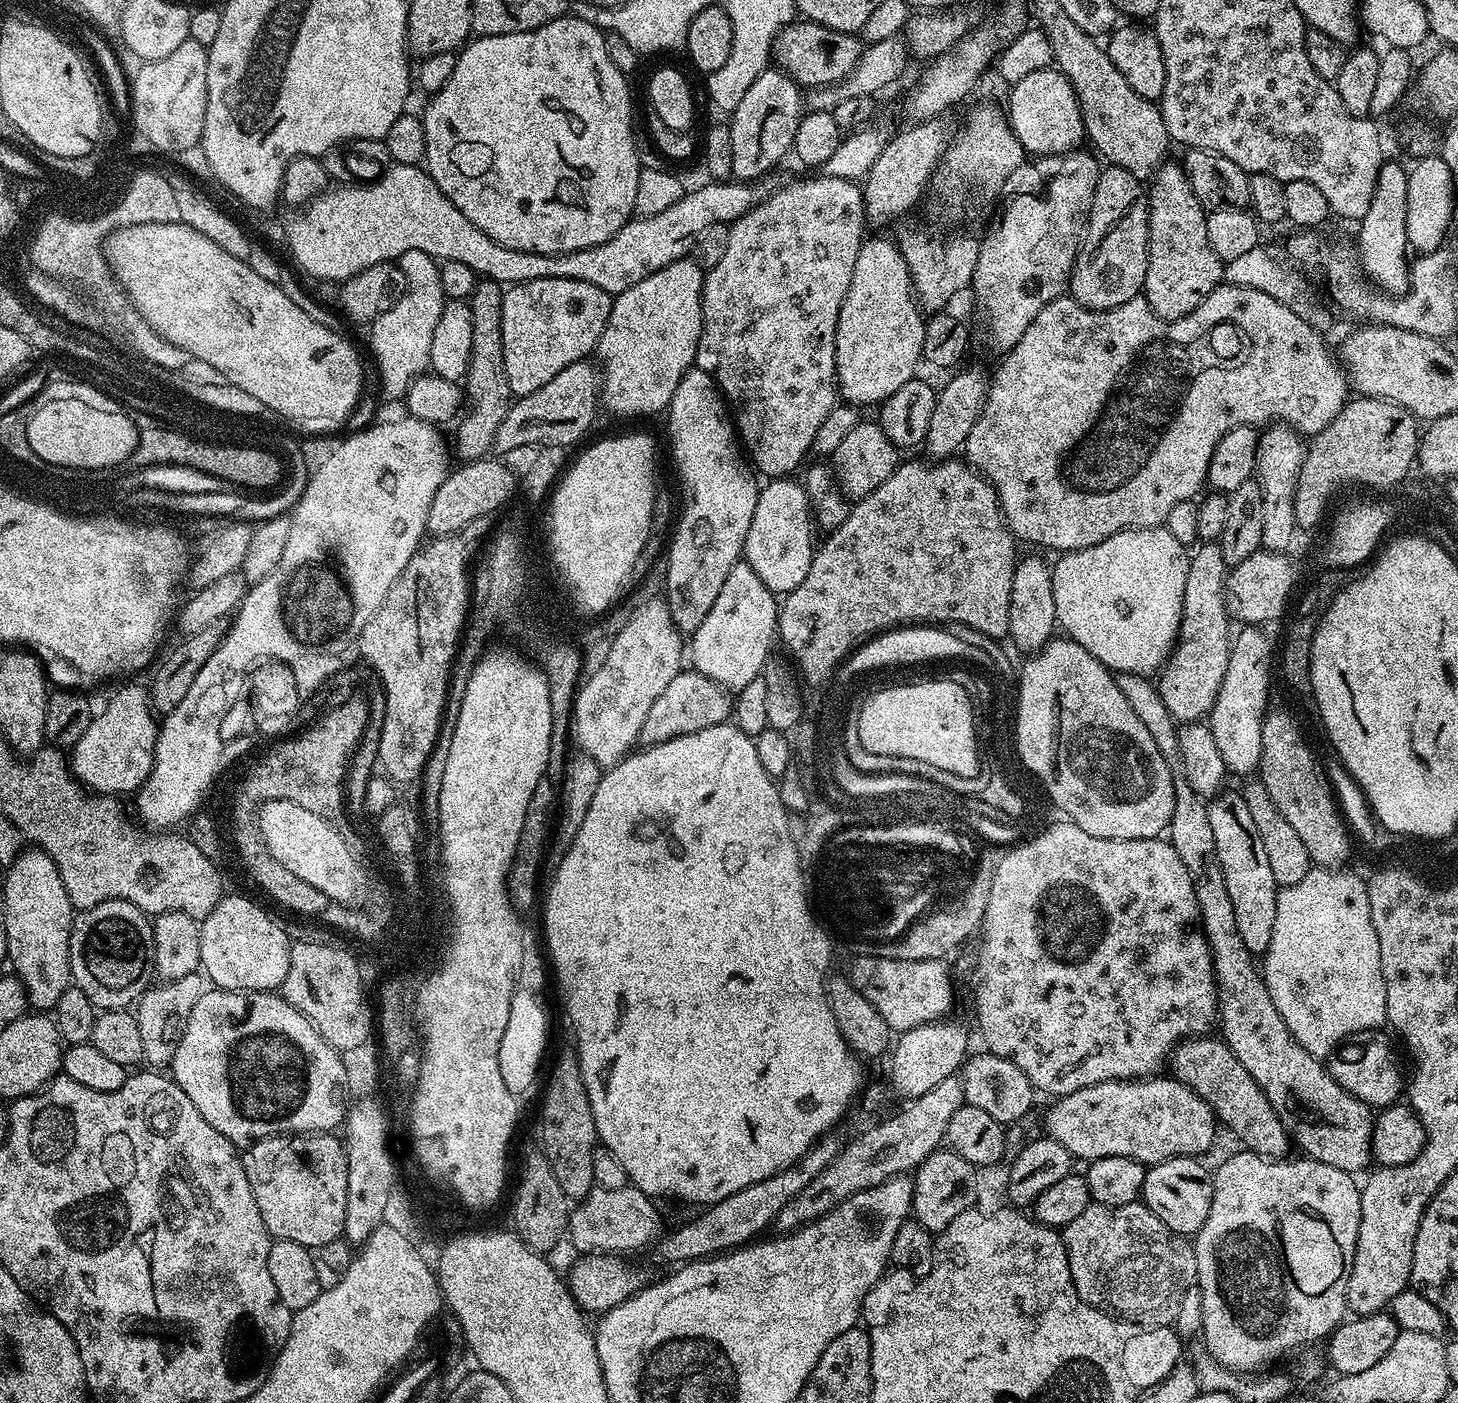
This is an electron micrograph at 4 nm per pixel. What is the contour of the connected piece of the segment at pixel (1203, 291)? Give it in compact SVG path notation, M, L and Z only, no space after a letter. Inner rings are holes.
M1183 163L1161 164L1151 177L1147 194L1148 265L1142 295L1158 318L1177 320L1194 311L1222 283L1225 261L1210 250L1206 238L1206 209L1194 198Z

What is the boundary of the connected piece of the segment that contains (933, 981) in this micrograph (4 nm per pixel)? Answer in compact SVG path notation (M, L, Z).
M857 955L853 960L852 984L882 1014L893 1033L943 1020L951 1013L948 1011L952 1008L952 972L944 960L902 962L872 955Z

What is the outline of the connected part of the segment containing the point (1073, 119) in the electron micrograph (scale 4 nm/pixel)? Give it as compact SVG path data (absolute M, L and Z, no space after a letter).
M1052 66L1042 70L1034 70L1034 74L1026 74L1026 78L1022 78L1022 82L1011 85L1009 92L1012 93L1008 96L1008 104L1006 103L1008 125L1014 130L1025 153L1036 158L1061 156L1064 152L1077 151L1085 143L1084 118L1080 113L1080 103L1072 88L1072 83L1064 77L1063 72Z

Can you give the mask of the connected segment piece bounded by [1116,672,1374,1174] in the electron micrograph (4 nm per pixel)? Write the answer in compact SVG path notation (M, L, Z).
M1121 672L1116 676L1122 694L1126 694L1126 702L1134 706L1134 714L1150 730L1158 750L1162 750L1162 758L1172 768L1172 781L1174 782L1174 814L1168 823L1167 839L1178 850L1178 858L1192 875L1194 894L1200 907L1198 917L1199 927L1208 940L1208 948L1212 952L1212 969L1216 975L1216 998L1218 1001L1218 1032L1228 1049L1250 1070L1250 1078L1258 1082L1262 1094L1274 1106L1274 1114L1280 1116L1282 1126L1287 1130L1291 1143L1301 1148L1303 1155L1309 1160L1326 1162L1326 1166L1335 1166L1338 1170L1346 1170L1353 1174L1360 1174L1372 1159L1372 1122L1373 1109L1366 1102L1359 1100L1354 1094L1345 1090L1333 1076L1330 1075L1325 1061L1319 1056L1310 1054L1290 1034L1282 1014L1278 1014L1278 1006L1274 1006L1274 998L1270 998L1270 990L1266 990L1264 978L1257 961L1248 953L1242 938L1238 938L1238 925L1234 922L1234 906L1230 906L1230 894L1226 891L1226 878L1222 878L1222 870L1218 866L1216 847L1214 846L1214 833L1210 826L1210 814L1205 797L1200 796L1190 786L1184 776L1184 759L1180 756L1180 743L1178 742L1178 722L1166 710L1166 702L1162 702L1157 685L1151 679L1135 676L1129 672Z

